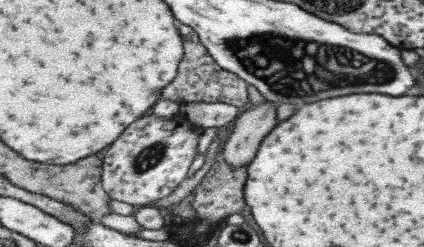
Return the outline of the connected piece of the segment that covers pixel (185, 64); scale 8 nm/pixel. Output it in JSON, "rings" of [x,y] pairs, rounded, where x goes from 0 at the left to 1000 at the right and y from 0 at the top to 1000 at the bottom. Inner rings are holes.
{"rings":[[[417,85],[417,101],[432,142],[439,219],[425,263],[420,308],[394,348],[394,372],[384,381],[384,397],[415,405],[427,421],[439,413],[528,413],[571,441],[585,433],[587,336],[573,316],[564,316],[561,300],[517,267],[488,190],[472,166],[472,146],[460,130],[460,117],[427,85]]]}

